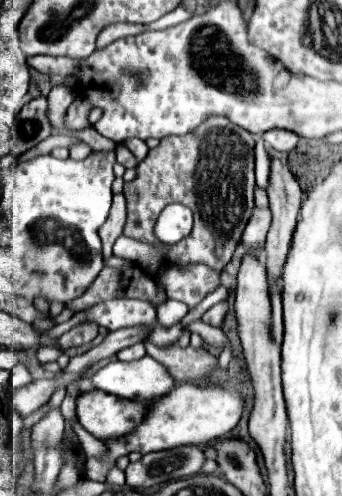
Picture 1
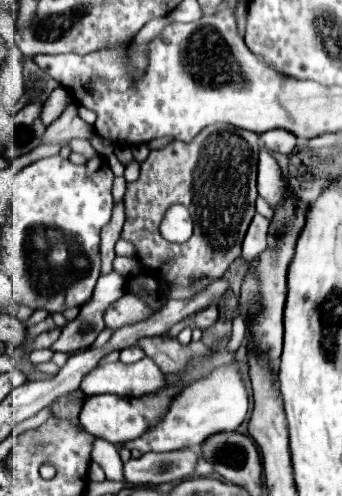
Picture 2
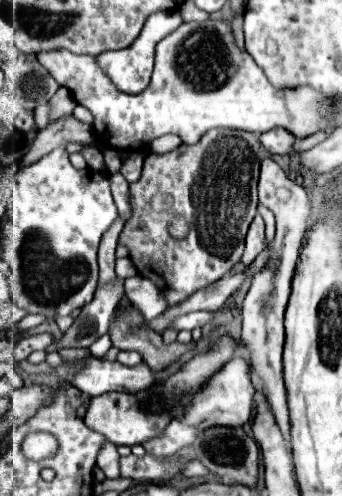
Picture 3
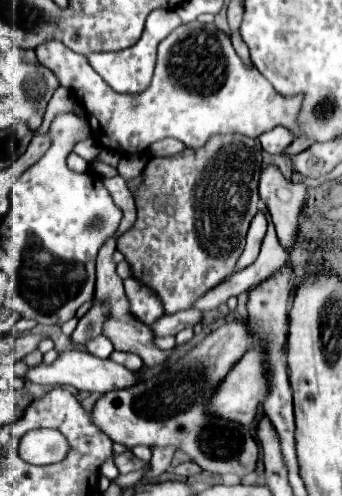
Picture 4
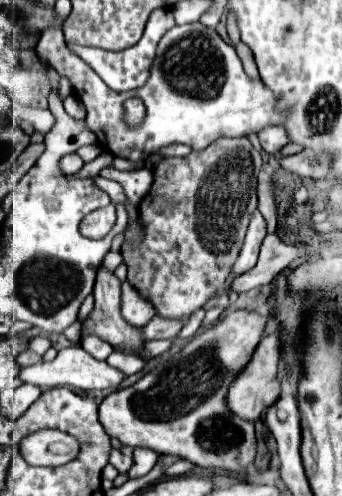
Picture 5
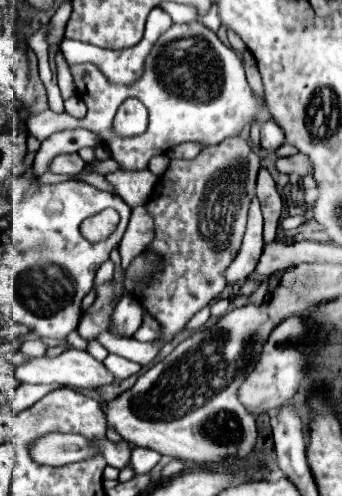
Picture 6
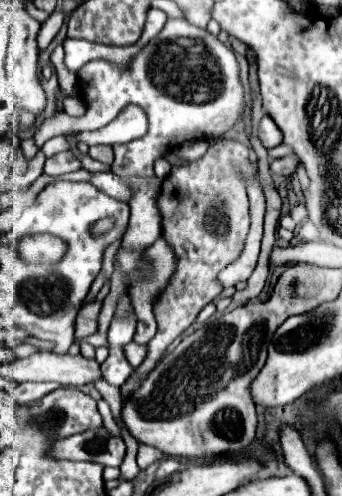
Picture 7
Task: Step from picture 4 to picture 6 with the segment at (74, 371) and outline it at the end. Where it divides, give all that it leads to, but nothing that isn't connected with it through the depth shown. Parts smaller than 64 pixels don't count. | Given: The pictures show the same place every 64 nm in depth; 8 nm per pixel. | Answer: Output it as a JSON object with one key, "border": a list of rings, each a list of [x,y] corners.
{"border":[[[66,348],[56,358],[48,358],[48,356],[32,358],[30,362],[16,368],[16,378],[20,382],[30,382],[30,384],[58,384],[72,388],[102,388],[102,386],[110,386],[116,380],[114,374],[102,362],[94,360],[88,352],[76,348]]]}

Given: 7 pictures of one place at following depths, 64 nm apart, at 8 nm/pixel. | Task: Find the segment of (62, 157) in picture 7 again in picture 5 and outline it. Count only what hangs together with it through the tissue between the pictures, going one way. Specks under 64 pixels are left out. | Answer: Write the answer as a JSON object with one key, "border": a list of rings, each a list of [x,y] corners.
{"border":[[[68,154],[68,156],[62,158],[60,166],[62,166],[62,170],[64,170],[66,174],[78,174],[80,168],[84,166],[84,162],[82,162],[82,158],[80,158],[78,154]]]}

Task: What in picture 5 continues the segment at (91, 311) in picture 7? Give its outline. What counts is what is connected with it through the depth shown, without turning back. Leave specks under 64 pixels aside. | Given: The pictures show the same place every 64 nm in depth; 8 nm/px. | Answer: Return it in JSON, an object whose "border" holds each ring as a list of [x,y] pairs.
{"border":[[[100,264],[98,268],[98,276],[96,276],[96,284],[94,284],[94,310],[92,314],[88,316],[88,320],[84,322],[86,330],[90,334],[96,334],[98,338],[102,340],[108,340],[114,348],[120,348],[120,350],[126,350],[126,352],[136,352],[136,354],[142,354],[144,350],[144,338],[142,338],[142,328],[134,328],[130,326],[122,314],[120,314],[120,304],[122,304],[122,290],[120,290],[120,280],[116,278],[114,272],[106,270],[104,264]]]}

